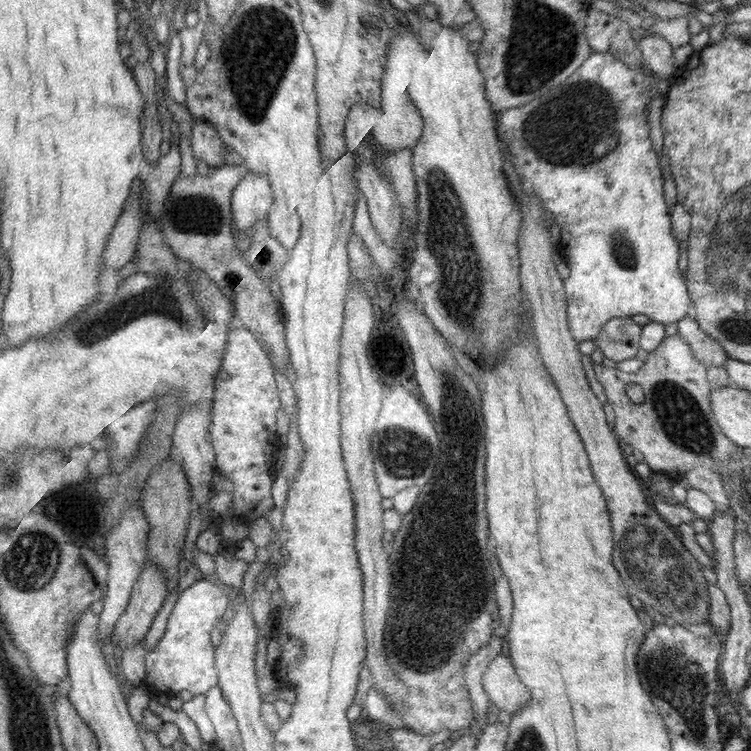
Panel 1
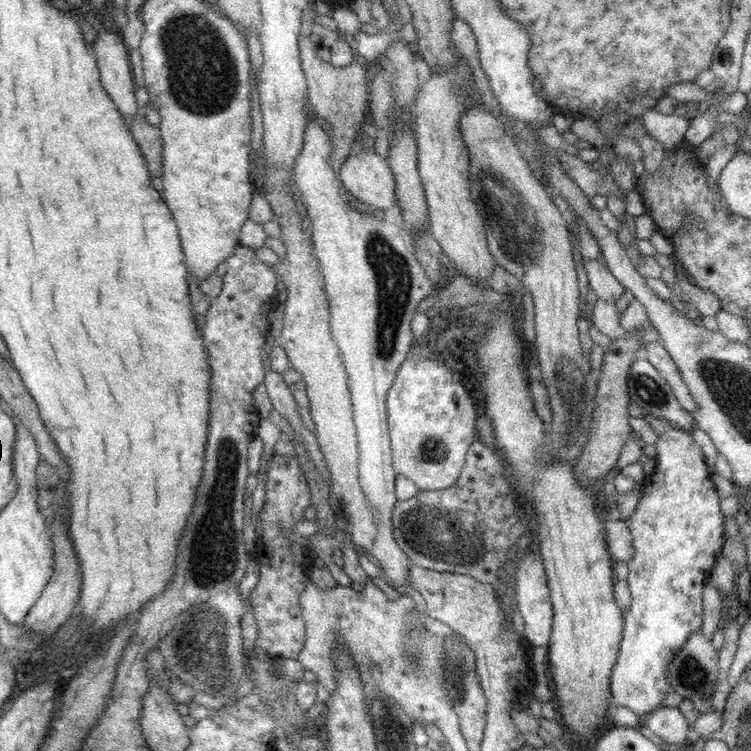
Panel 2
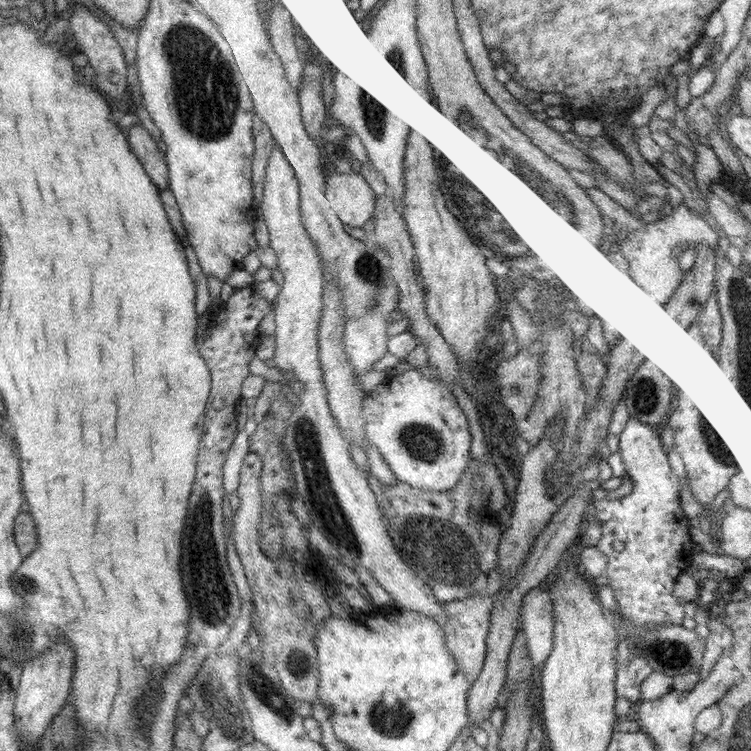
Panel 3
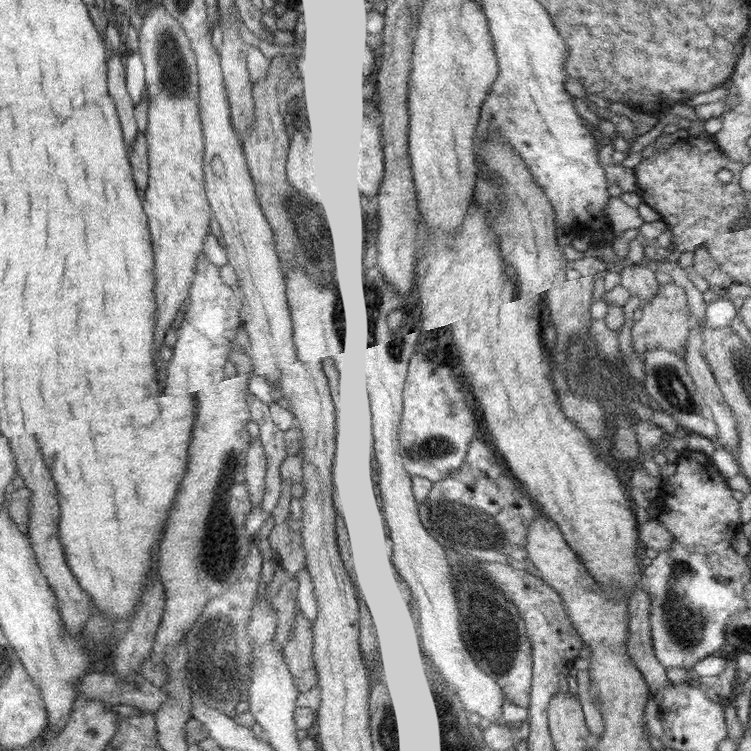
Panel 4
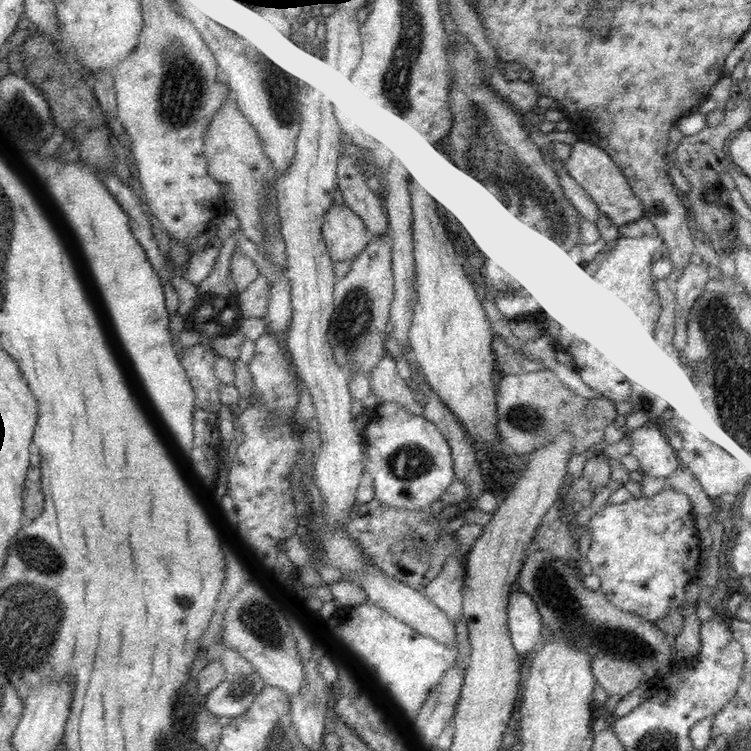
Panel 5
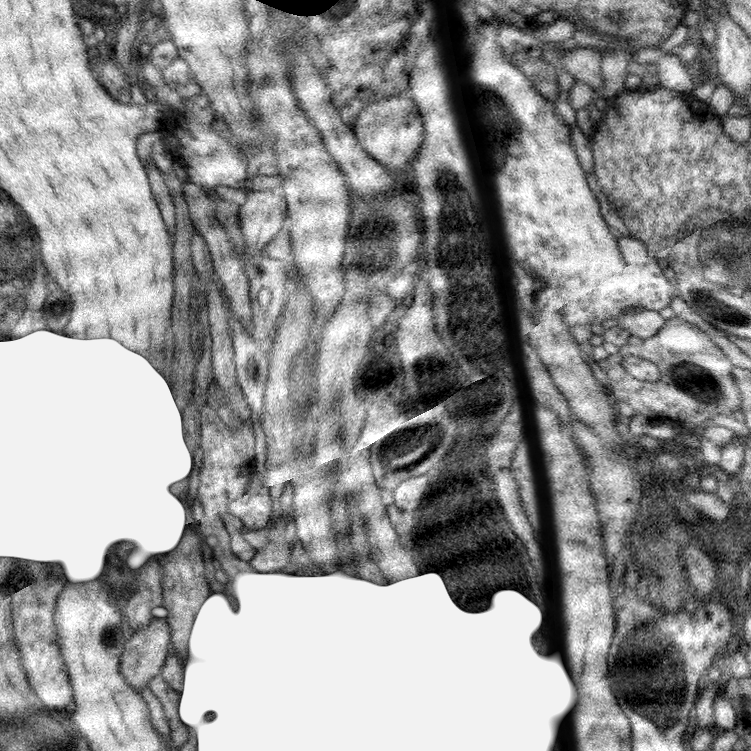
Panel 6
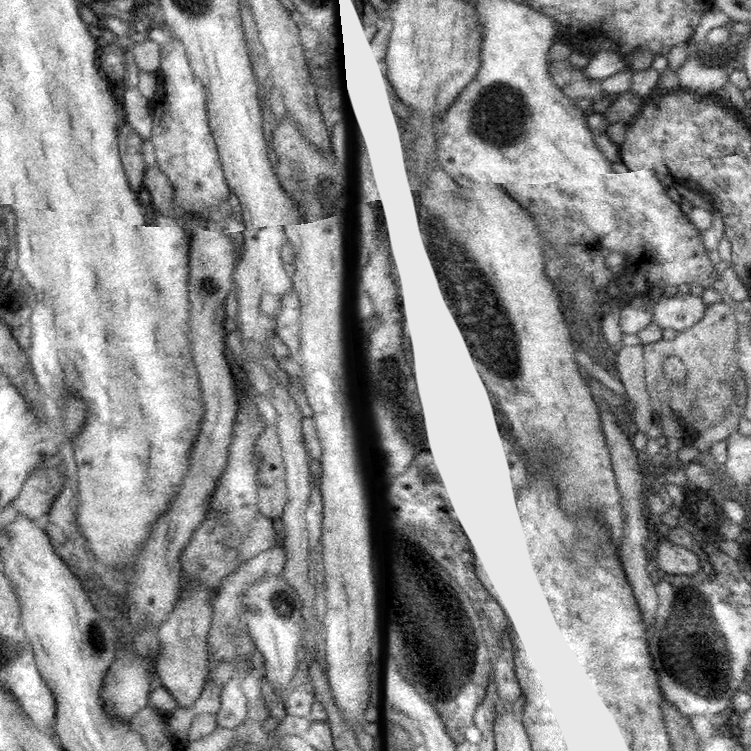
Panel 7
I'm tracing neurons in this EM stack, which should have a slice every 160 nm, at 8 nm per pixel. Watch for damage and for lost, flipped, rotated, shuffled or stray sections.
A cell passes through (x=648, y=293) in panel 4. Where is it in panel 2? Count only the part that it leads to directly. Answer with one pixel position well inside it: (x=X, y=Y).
(x=600, y=280)

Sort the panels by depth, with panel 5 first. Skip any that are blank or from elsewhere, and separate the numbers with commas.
5, 3, 2, 4, 7, 6, 1

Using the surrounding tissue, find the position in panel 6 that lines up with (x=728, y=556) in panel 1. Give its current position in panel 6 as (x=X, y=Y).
(x=744, y=530)

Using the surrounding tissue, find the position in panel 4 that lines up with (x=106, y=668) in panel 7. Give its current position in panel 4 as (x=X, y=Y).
(x=94, y=678)

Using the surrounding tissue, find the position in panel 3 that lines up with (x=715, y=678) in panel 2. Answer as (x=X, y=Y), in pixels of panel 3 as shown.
(x=716, y=670)

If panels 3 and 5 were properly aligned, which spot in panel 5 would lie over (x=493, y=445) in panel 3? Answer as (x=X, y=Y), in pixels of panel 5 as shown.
(x=480, y=450)

